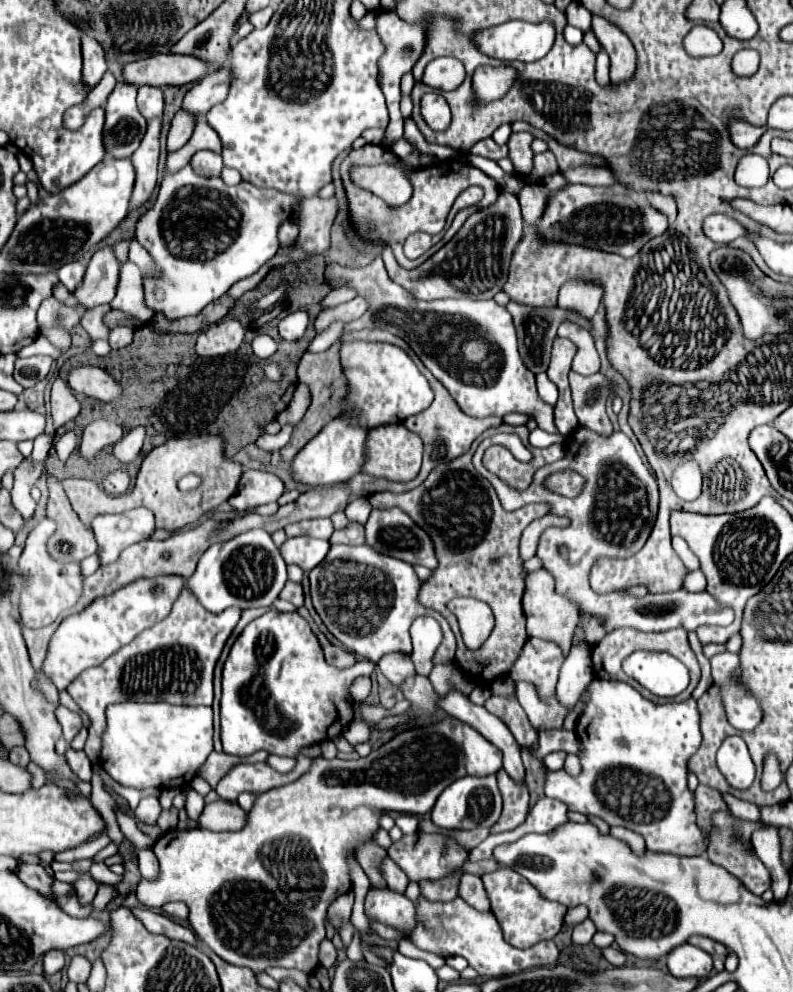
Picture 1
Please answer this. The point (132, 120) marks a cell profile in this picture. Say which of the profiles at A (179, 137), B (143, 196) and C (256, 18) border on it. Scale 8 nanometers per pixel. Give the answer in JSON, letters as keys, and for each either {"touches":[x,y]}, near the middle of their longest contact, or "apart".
{"A":"apart","B":{"touches":[141,140]},"C":"apart"}

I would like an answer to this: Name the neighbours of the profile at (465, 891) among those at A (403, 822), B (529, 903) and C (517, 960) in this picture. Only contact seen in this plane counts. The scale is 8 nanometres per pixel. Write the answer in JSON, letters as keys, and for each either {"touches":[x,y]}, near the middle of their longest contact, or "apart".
{"A":"apart","B":{"touches":[485,893]},"C":{"touches":[470,904]}}

